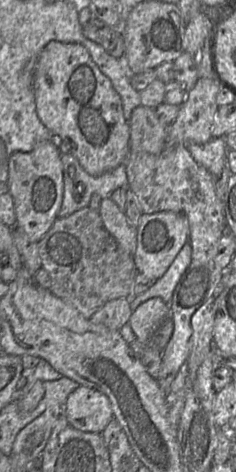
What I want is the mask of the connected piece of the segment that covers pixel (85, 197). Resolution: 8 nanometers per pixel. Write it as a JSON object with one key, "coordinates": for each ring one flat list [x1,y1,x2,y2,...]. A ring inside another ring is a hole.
{"coordinates":[[61,152,61,161,63,164,63,199,57,218,69,216,84,207,88,207,93,194,99,195,101,199,110,198,112,192,117,188,128,187,124,163,102,175,92,176,81,167,78,160,70,153]]}

